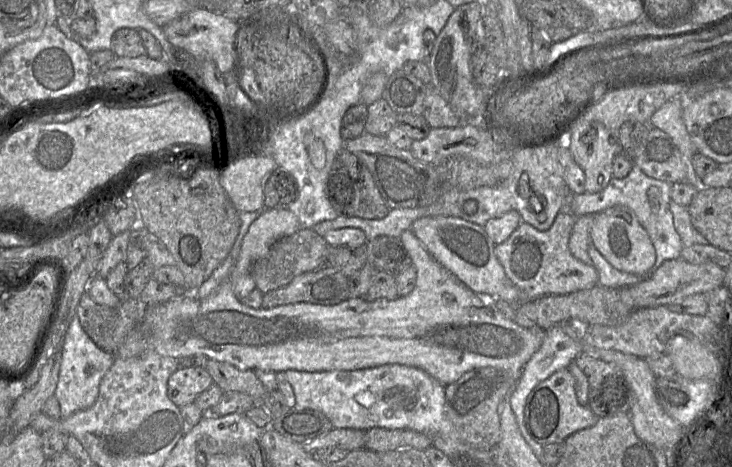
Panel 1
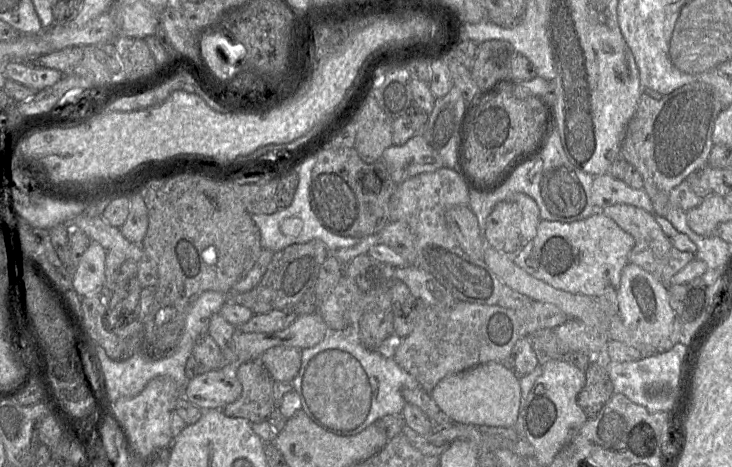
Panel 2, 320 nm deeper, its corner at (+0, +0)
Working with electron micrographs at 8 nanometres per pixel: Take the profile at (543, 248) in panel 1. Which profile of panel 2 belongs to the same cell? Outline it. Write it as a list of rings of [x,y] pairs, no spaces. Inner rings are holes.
[[[602,213],[570,223],[541,220],[536,236],[518,250],[513,261],[554,288],[596,298],[607,288],[618,288],[622,269],[629,263],[634,244],[632,235]]]

